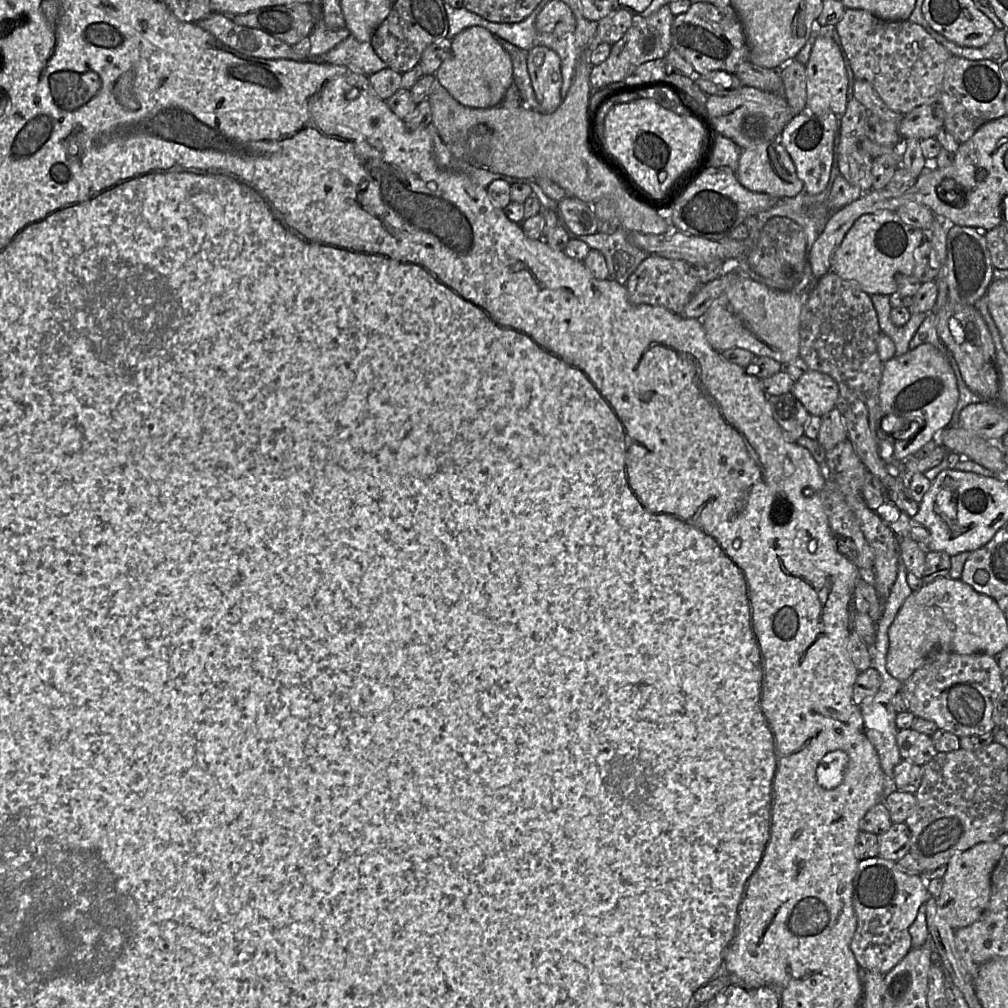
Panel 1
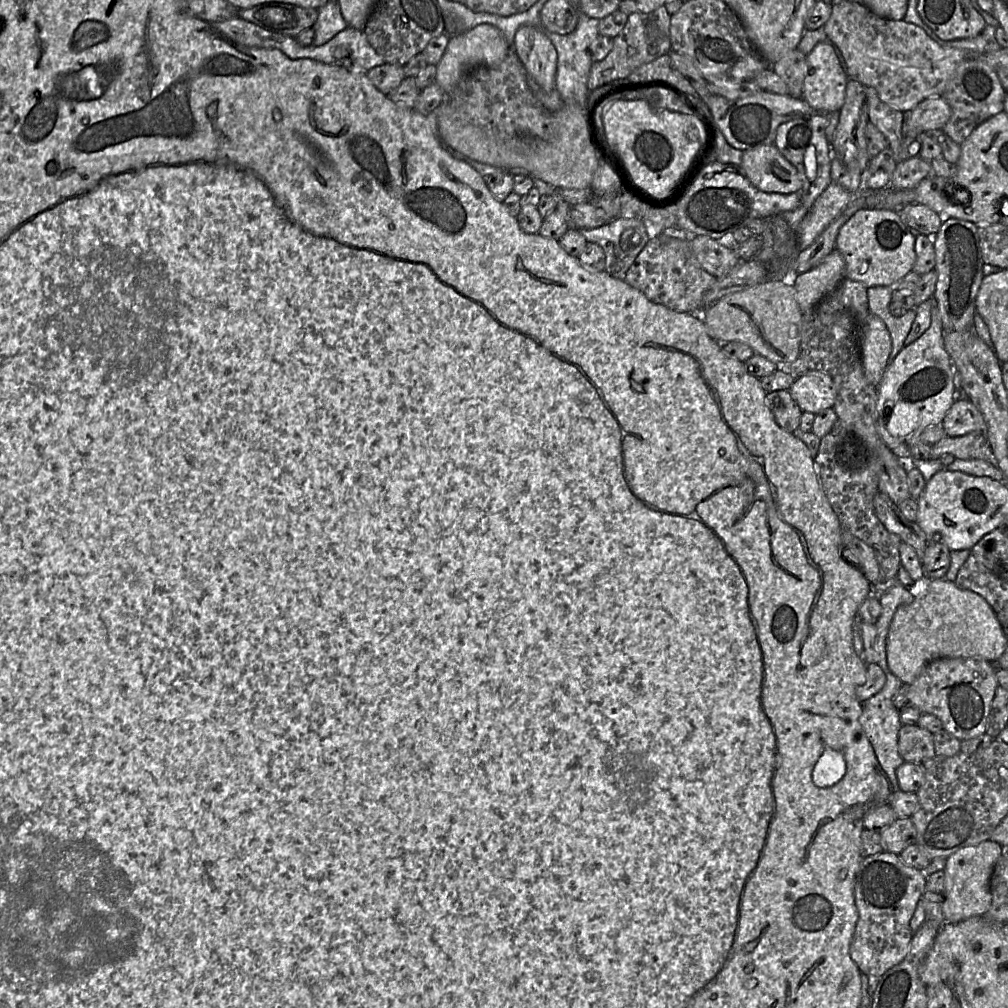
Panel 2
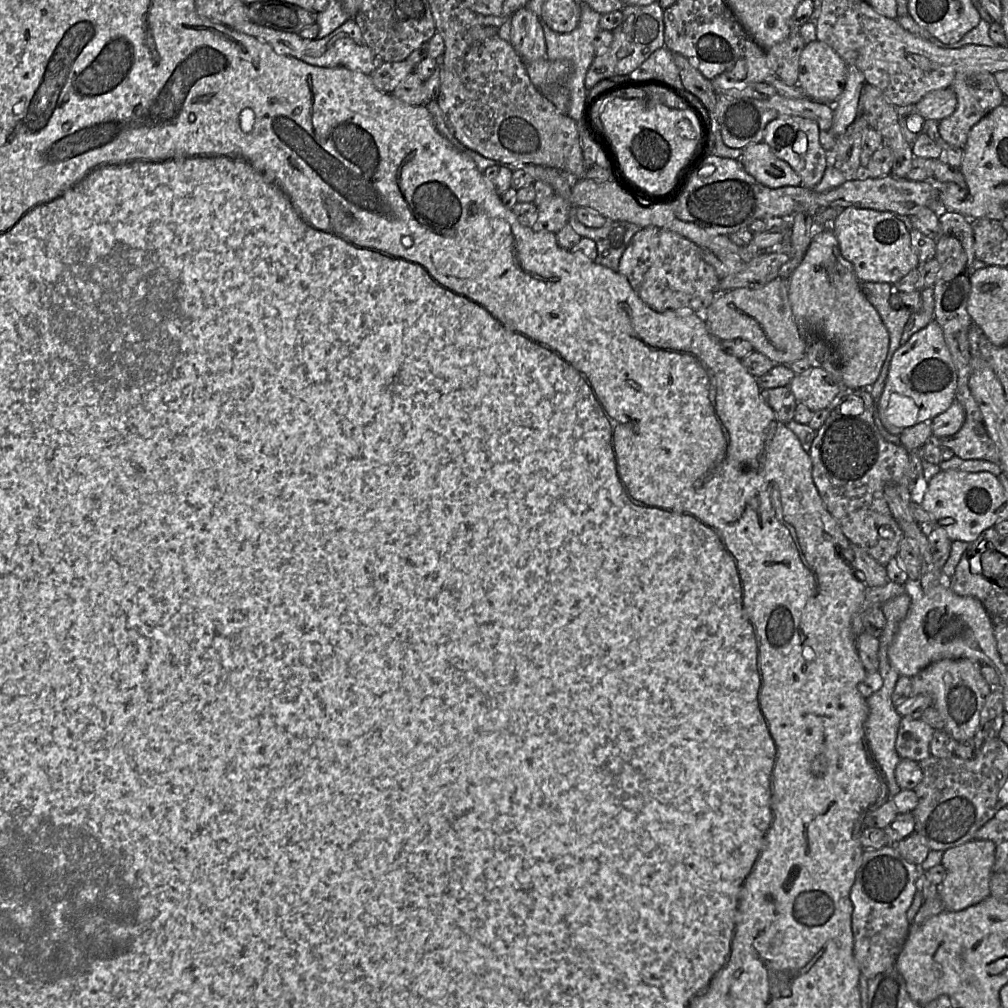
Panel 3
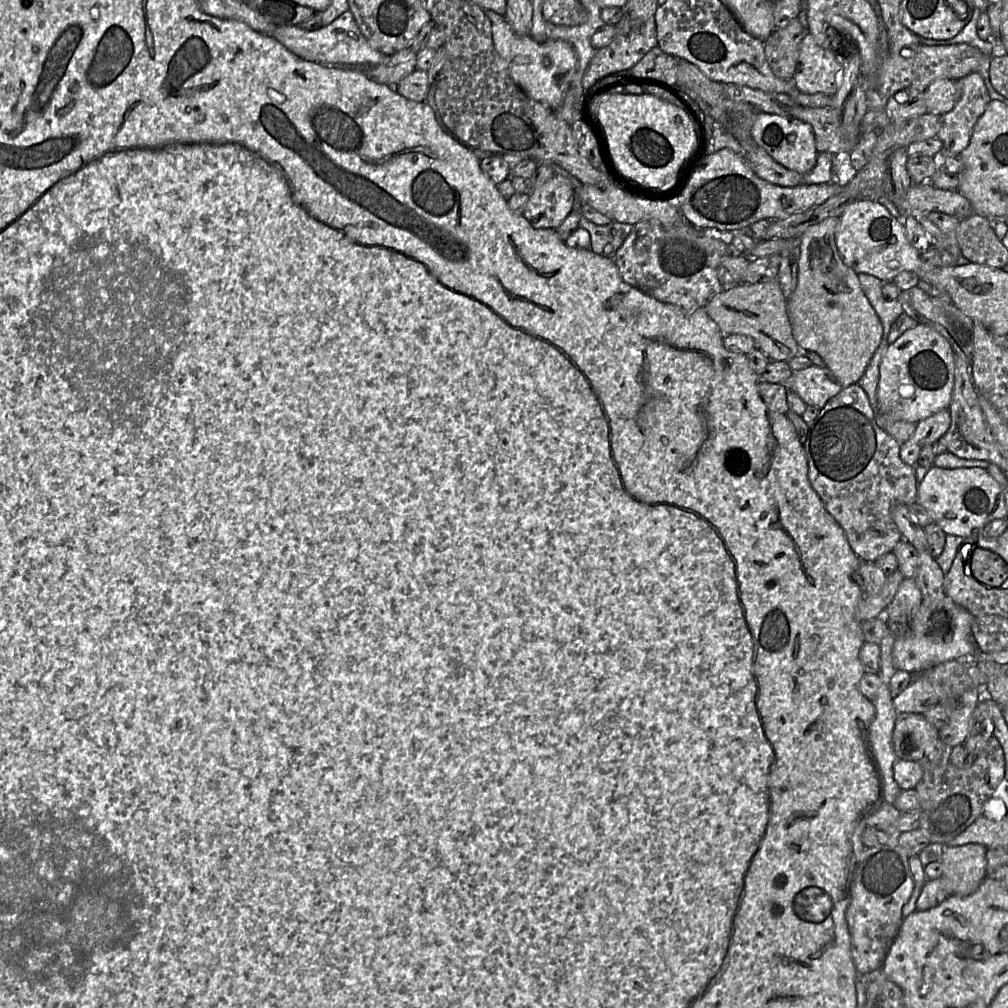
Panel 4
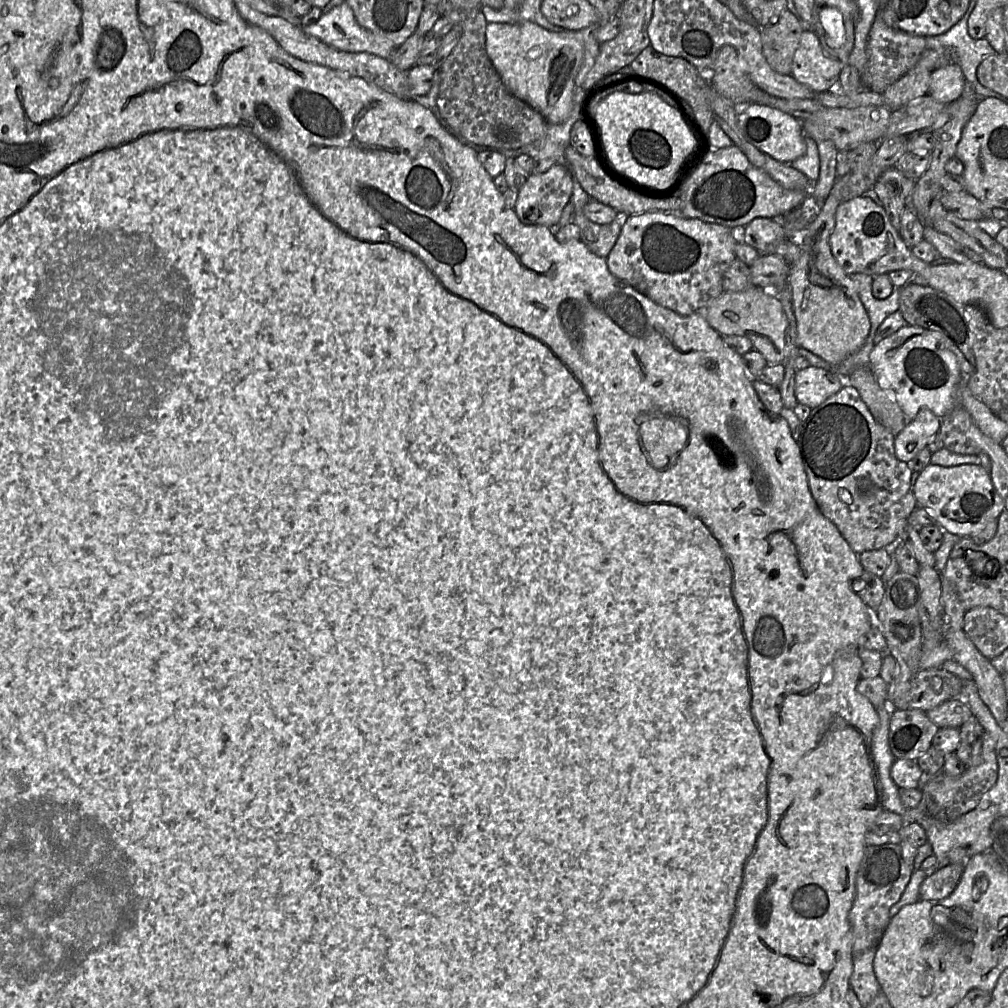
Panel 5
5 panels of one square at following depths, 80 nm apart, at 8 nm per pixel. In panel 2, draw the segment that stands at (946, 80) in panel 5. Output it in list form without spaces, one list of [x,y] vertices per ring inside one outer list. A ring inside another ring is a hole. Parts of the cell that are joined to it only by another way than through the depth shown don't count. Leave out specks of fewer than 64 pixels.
[[[936,96],[921,101],[904,115],[908,129],[927,133],[944,127],[951,116],[951,108],[942,96]]]

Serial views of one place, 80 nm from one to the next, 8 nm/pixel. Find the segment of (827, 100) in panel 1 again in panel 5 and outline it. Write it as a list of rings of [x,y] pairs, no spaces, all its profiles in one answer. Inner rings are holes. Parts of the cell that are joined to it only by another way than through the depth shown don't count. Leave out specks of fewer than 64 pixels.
[[[805,30],[792,60],[792,77],[816,94],[834,90],[843,64],[827,55],[813,31]]]

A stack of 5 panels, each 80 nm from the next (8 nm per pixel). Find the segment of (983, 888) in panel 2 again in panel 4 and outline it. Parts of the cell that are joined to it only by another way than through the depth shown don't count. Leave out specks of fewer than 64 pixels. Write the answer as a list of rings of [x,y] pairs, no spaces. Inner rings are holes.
[[[978,843],[946,846],[941,856],[942,878],[949,882],[950,895],[967,896],[974,893],[987,876],[987,847]]]

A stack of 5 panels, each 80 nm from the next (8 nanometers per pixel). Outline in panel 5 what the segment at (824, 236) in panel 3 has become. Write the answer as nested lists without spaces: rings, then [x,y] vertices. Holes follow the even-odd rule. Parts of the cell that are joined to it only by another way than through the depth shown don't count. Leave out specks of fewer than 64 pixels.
[[[834,194],[826,198],[820,213],[801,234],[800,258],[790,264],[788,286],[797,322],[797,343],[833,366],[856,353],[866,342],[871,323],[850,276],[835,260],[830,236],[835,228],[835,214],[840,201]]]

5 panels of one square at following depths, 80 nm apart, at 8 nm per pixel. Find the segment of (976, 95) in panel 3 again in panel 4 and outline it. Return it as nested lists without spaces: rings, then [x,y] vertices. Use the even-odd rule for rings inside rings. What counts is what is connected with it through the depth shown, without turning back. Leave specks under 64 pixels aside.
[[[971,73],[957,81],[960,83],[960,97],[953,109],[940,116],[939,119],[939,130],[936,137],[942,142],[943,159],[949,155],[959,155],[968,146],[975,123],[992,100],[984,79],[979,73]]]

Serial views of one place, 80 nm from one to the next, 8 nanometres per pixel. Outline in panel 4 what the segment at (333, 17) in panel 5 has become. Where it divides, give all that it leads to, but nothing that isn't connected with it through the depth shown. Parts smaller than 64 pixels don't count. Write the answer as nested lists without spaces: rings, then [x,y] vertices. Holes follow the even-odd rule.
[[[350,10],[345,11],[327,26],[307,31],[299,26],[276,27],[270,36],[301,59],[335,67],[373,67],[387,57],[372,48],[362,35]]]

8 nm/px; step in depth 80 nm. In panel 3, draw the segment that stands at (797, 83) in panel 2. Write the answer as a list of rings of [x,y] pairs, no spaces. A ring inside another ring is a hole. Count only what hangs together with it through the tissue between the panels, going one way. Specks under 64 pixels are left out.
[[[793,28],[784,41],[765,50],[769,67],[786,85],[797,85],[799,59],[804,46],[799,28]]]

